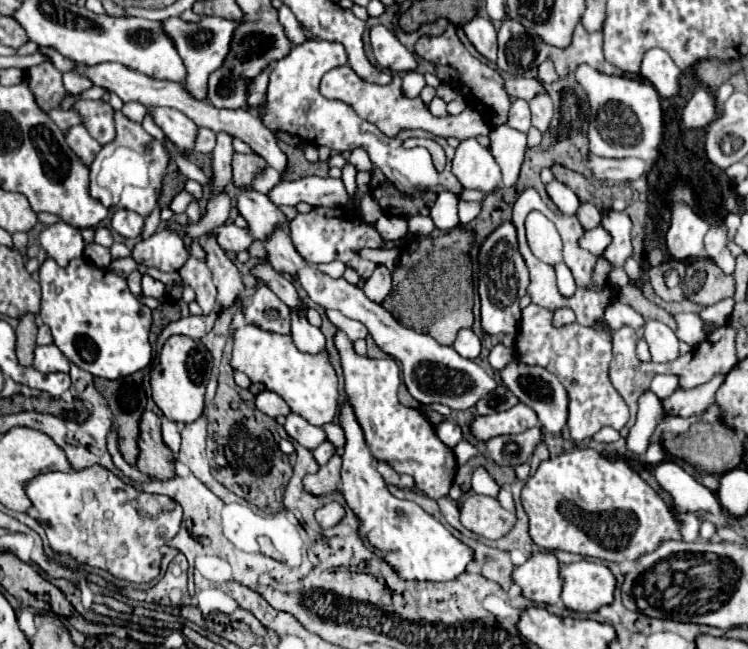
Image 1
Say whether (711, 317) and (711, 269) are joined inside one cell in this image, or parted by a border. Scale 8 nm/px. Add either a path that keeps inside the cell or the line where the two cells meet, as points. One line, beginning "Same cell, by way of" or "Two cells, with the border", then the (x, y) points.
Two cells, with the border (706, 307), (712, 306), (713, 304), (718, 304), (721, 300), (724, 300), (725, 298), (734, 297)

